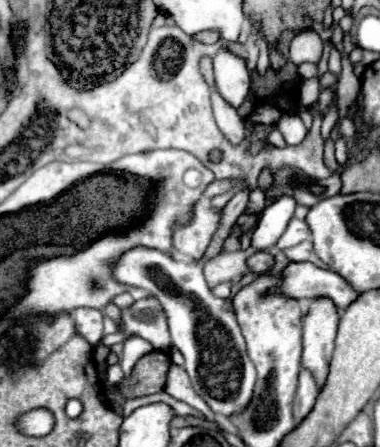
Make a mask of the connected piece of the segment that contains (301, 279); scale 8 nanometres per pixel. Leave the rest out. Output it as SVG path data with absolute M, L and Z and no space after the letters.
M290 263L282 271L282 293L288 297L330 297L340 309L346 309L360 293L334 271L320 269L312 263Z

